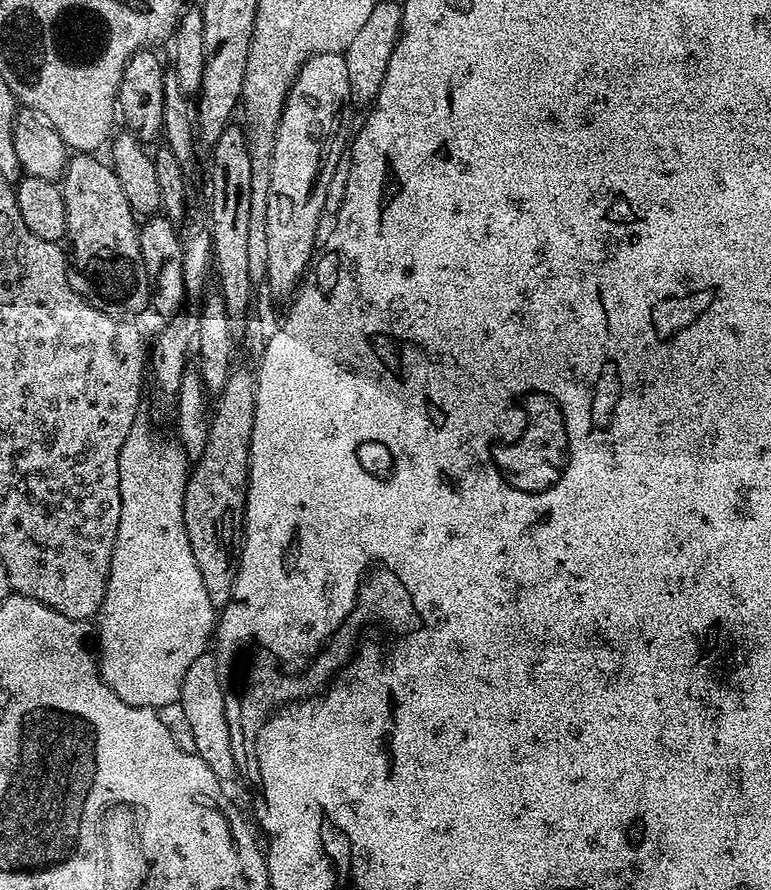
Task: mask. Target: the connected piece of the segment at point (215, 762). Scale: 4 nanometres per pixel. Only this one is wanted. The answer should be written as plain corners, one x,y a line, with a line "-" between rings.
206,650
194,662
190,662
190,670
186,670
184,685
180,691
179,707
184,707
184,716
188,719
188,728
192,731
192,740
196,755
201,756
214,770
214,774
222,782
228,782
238,772
238,756
232,753
234,744
234,728
228,725
228,712
224,709
224,684
220,681
220,668

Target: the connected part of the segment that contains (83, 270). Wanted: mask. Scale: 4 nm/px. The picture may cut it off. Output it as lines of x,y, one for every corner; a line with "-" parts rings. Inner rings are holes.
76,154
69,159
68,166
64,170
62,177
62,191
64,194
64,205
66,206
66,226
68,231
66,233
67,243
72,243
72,252
70,248
70,268
68,274
68,281
70,286
75,290
82,299
86,302
90,302
98,310
102,310
106,314
117,318
132,318
135,312
140,312
144,307
149,307
150,297
153,295
154,288
150,283
150,272
148,276
148,268
144,265
144,256
146,256
145,249
140,246
140,230
138,227
138,216
132,211
130,202
126,200
126,195
122,192
122,184
116,177
116,171
111,163
99,160
99,155
96,154

